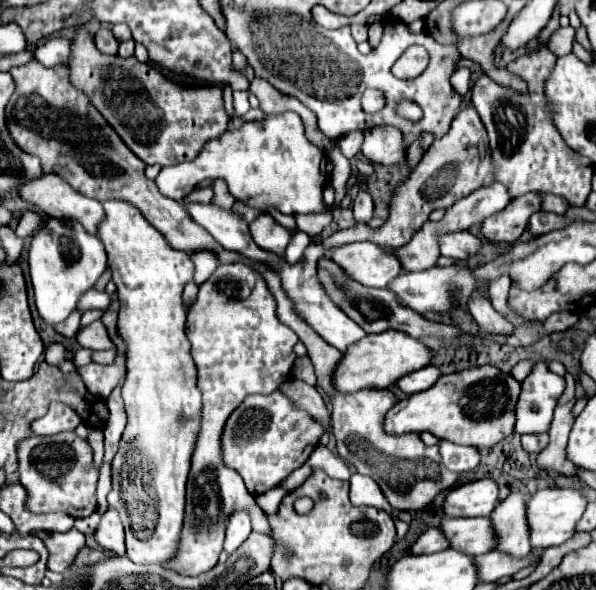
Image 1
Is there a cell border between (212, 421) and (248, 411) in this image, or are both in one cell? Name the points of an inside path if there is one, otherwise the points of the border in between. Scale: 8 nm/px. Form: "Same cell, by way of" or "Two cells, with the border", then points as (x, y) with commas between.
Two cells, with the border (223, 460), (220, 453), (220, 435), (223, 433), (224, 423), (231, 415), (231, 412), (238, 408), (239, 404), (251, 394), (269, 395), (279, 389)

